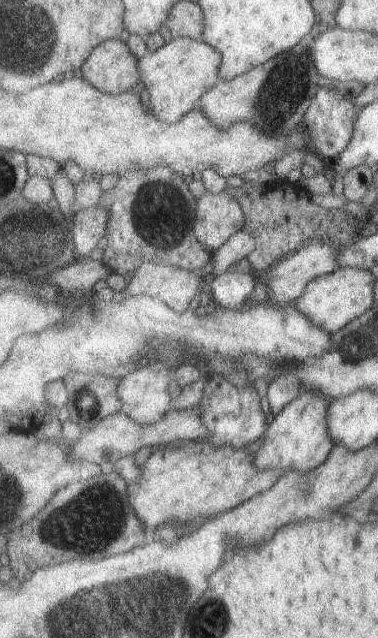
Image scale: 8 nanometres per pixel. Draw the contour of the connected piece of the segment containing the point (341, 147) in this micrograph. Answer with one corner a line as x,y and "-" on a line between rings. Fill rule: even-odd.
322,89
304,121
312,131
314,141
311,149
317,152
321,158
325,156
337,160
350,147
360,114
361,111
358,111
355,101
346,101
344,95
340,95
334,89

